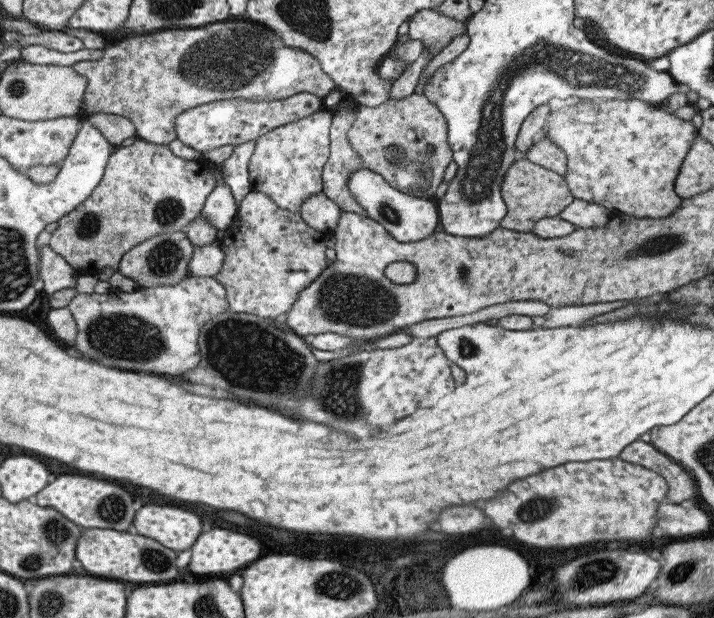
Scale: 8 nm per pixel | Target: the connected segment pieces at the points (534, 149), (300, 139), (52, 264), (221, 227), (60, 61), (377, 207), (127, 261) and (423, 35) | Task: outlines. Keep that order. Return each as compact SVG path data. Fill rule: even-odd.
M540 133L528 146L523 158L530 158L532 163L538 164L547 170L564 176L566 171L566 154L549 138Z
M330 109L315 111L256 138L248 160L250 190L266 194L279 208L299 212L305 198L322 190L321 169L328 159L331 121Z
M43 246L38 255L38 278L41 278L42 291L47 296L61 289L75 288L77 274L60 254Z
M216 184L204 200L200 216L217 231L217 241L230 227L235 215L236 202L230 188L225 184Z
M32 44L20 49L19 61L38 65L71 66L81 60L95 61L101 59L103 50L95 48L81 48L75 52L57 52L45 46Z
M359 168L350 174L348 187L351 196L363 207L366 216L378 222L397 242L417 243L435 234L439 220L436 199L399 192L399 189L391 188L380 174L365 168Z
M184 230L163 233L147 238L143 243L127 251L119 259L119 265L115 271L134 280L141 287L173 286L189 275L187 263L191 259L191 253L193 253L193 247L191 242L187 241Z
M434 9L419 10L408 21L409 39L423 42L422 50L430 50L431 58L441 52L454 36L465 34L465 23L447 18Z

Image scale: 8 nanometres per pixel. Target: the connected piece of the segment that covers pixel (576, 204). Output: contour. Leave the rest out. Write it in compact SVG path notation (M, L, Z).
M573 198L571 204L559 212L558 217L571 223L575 228L597 228L605 226L609 222L610 215L608 209L598 204Z

